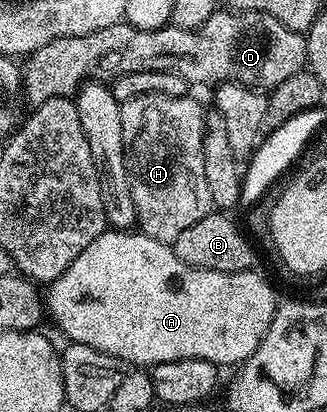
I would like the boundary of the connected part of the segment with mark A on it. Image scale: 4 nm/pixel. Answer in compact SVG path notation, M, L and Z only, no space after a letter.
M108 230L102 232L93 242L89 242L89 246L85 246L85 250L81 250L81 254L77 254L77 258L73 258L73 266L69 266L69 270L65 270L63 276L58 276L56 280L52 280L46 285L45 312L49 320L52 320L68 336L66 338L68 341L93 346L93 350L101 350L105 354L116 356L118 360L131 366L154 366L161 362L177 362L181 358L201 358L205 362L213 362L216 366L224 366L223 364L238 366L251 357L253 350L257 350L261 338L265 338L265 330L269 330L275 317L277 307L275 292L271 289L270 282L265 277L258 276L257 273L258 271L255 270L214 272L185 266L185 262L181 262L181 258L177 258L172 245L157 242L138 230Z

